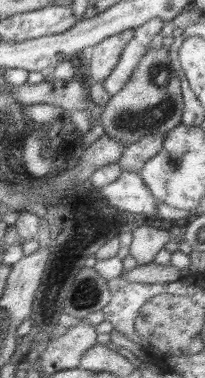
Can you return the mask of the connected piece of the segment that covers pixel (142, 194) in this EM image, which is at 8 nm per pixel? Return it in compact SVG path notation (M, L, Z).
M122 171L115 181L100 188L100 197L110 208L120 212L157 215L158 201L152 198L138 173Z

